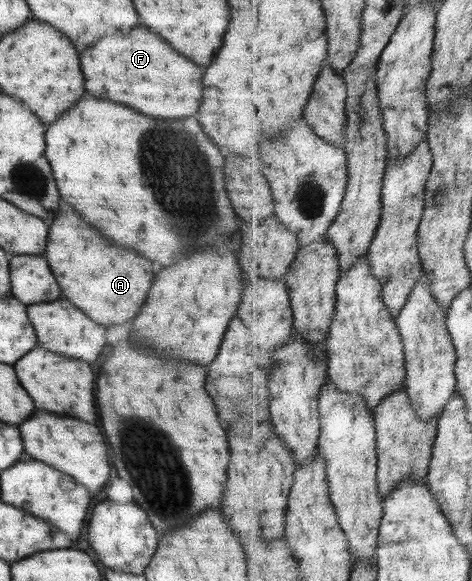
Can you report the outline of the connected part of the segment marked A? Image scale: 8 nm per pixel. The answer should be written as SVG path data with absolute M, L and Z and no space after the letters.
M59 212L59 216L51 222L45 258L47 258L49 270L57 274L55 282L61 288L61 296L73 306L77 306L89 320L93 320L100 326L121 325L131 320L137 314L137 310L143 306L147 290L151 288L151 282L153 282L153 268L145 258L137 256L133 250L109 246L107 240L103 240L97 232L93 232L77 214Z

